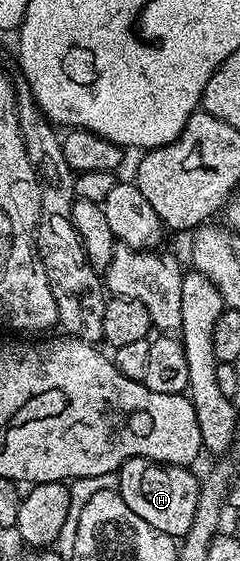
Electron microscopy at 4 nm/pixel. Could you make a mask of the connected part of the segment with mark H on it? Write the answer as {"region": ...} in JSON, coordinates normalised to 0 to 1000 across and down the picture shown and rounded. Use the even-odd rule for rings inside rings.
{"region":[[[563,815],[533,818],[496,836],[488,875],[529,893],[529,907],[550,907],[613,936],[725,957],[767,957],[813,929],[813,907],[829,893],[838,863],[825,848],[788,841],[792,834],[733,825],[654,825],[638,818]]]}

